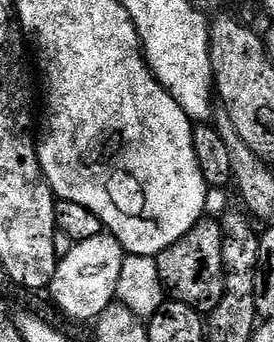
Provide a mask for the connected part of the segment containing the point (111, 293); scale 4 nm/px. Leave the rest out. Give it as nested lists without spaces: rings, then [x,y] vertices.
[[[103,232],[92,236],[92,240],[73,243],[71,250],[61,255],[58,267],[54,273],[54,279],[50,281],[48,294],[51,294],[53,305],[57,306],[63,315],[75,318],[78,322],[90,322],[102,317],[102,313],[115,301],[118,292],[118,281],[120,280],[120,268],[124,251],[122,245],[115,240],[114,235]]]

